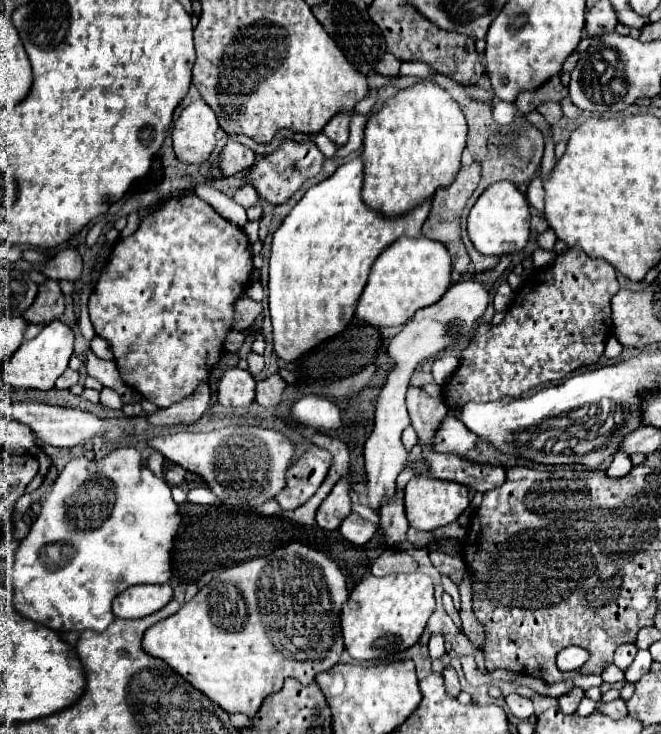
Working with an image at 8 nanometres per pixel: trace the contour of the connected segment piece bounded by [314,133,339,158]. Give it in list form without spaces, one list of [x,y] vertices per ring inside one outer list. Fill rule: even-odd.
[[[323,133],[317,134],[314,138],[314,142],[326,158],[332,158],[339,150],[339,147],[332,143]]]

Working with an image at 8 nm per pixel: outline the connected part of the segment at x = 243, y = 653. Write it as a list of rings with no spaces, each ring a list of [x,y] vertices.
[[[292,543],[284,547],[282,557],[268,555],[224,569],[218,579],[202,587],[190,603],[180,607],[178,613],[152,625],[144,633],[142,647],[152,657],[166,661],[188,683],[228,713],[242,711],[254,717],[262,701],[282,689],[286,677],[294,677],[302,685],[310,685],[316,673],[332,669],[340,661],[344,651],[340,609],[346,599],[348,587],[342,569],[322,551],[302,543]]]

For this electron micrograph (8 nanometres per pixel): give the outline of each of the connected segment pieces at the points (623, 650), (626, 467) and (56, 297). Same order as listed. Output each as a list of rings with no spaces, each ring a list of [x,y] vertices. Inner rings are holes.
[[[632,643],[632,645],[622,645],[622,647],[618,647],[616,653],[614,653],[614,665],[620,667],[622,671],[626,671],[628,665],[634,661],[636,651],[638,651],[638,647],[636,647],[634,643]]]
[[[618,451],[618,453],[614,455],[610,467],[606,469],[606,475],[608,475],[608,477],[624,477],[624,475],[630,473],[630,469],[632,469],[630,457],[628,457],[624,451]]]
[[[46,279],[38,285],[38,297],[32,307],[22,315],[28,323],[50,323],[64,313],[64,295],[58,281]]]

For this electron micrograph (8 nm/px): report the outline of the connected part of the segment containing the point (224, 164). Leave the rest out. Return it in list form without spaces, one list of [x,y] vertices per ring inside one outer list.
[[[228,141],[220,155],[220,169],[224,171],[224,175],[236,175],[244,169],[250,169],[254,165],[254,159],[256,155],[252,149],[238,141]]]

